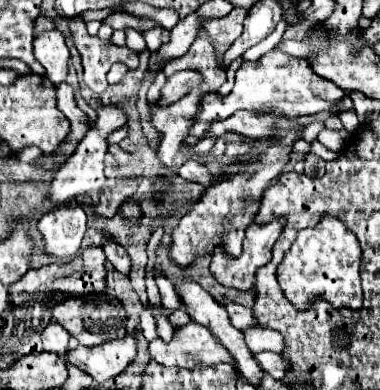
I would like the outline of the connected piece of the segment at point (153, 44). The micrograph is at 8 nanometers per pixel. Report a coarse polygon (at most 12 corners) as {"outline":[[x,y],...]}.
{"outline":[[162,27],[144,33],[150,51],[156,51],[162,44]]}

